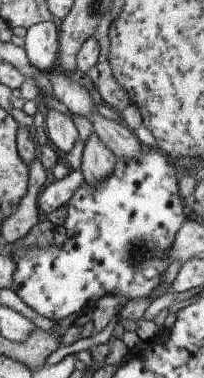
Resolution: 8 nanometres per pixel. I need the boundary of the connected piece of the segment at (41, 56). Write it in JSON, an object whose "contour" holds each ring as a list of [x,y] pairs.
{"contour":[[[52,21],[29,26],[24,36],[24,52],[28,64],[46,73],[57,62],[58,30]]]}

